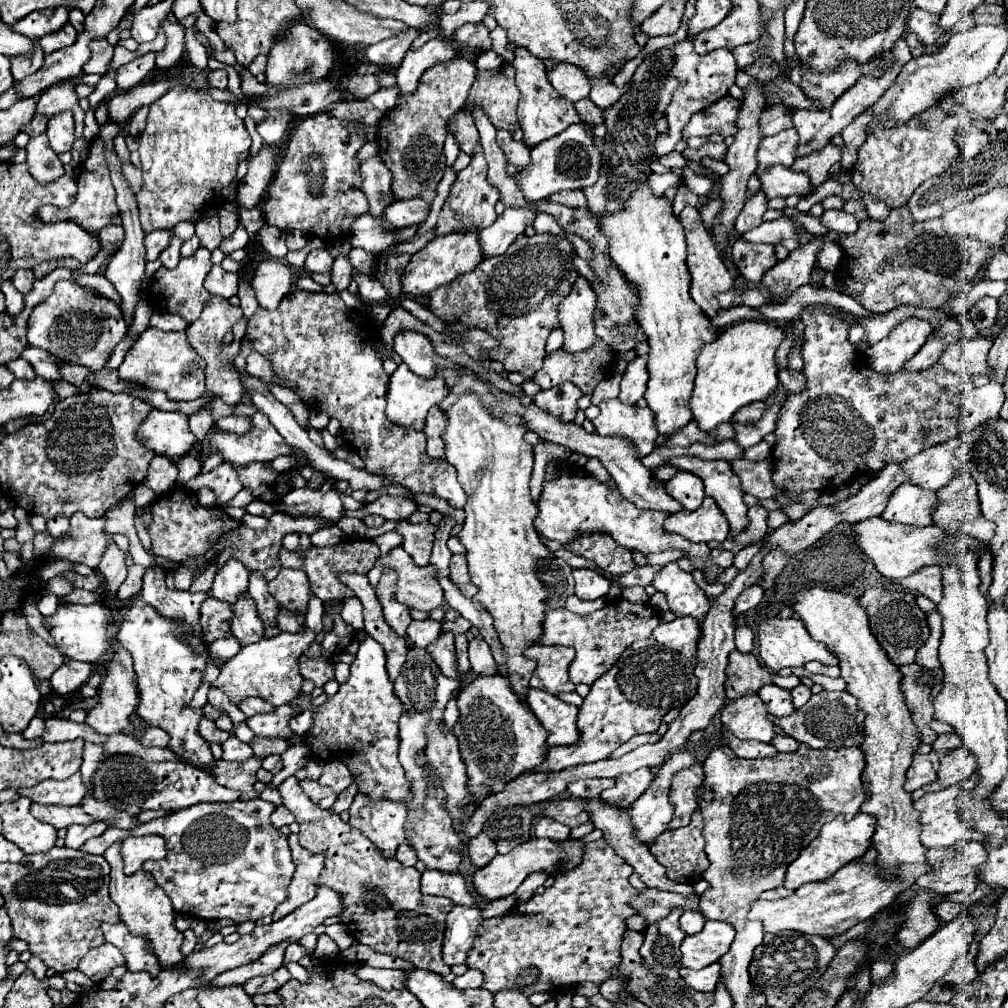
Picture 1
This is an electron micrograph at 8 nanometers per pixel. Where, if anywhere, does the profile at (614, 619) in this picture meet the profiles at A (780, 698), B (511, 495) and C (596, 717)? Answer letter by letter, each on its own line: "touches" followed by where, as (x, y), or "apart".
A: apart
B: touches (542, 621)
C: touches (622, 653)

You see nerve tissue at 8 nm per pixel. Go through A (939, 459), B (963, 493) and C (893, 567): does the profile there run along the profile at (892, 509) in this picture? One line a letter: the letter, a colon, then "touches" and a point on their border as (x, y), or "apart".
A: touches (918, 485)
B: touches (937, 501)
C: touches (904, 523)

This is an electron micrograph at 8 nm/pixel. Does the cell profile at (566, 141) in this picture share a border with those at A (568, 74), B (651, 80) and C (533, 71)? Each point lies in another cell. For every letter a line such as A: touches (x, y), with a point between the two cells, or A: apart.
A: apart
B: touches (598, 173)
C: touches (557, 134)

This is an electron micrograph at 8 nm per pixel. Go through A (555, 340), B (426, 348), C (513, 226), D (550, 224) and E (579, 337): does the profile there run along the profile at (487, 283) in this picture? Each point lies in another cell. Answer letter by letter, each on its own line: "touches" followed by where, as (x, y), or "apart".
A: touches (547, 338)
B: apart
C: touches (505, 252)
D: touches (551, 233)
E: touches (564, 299)

